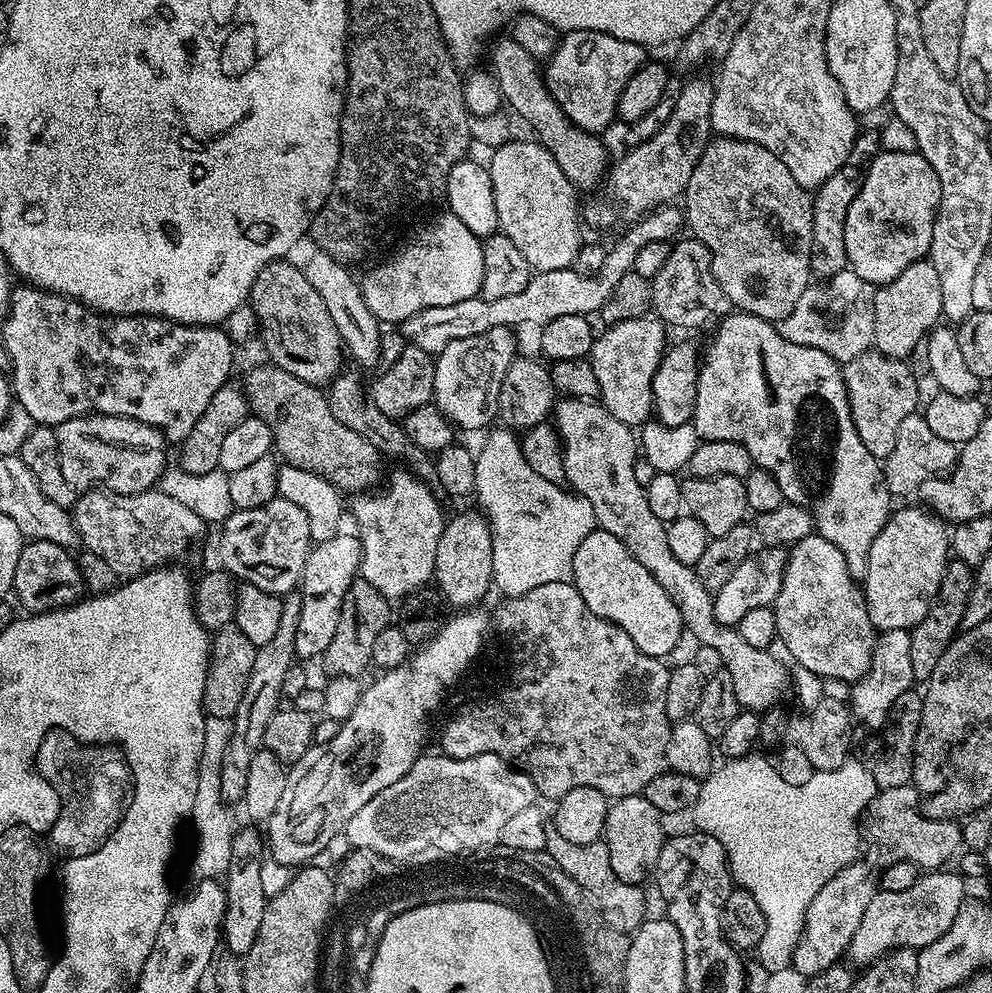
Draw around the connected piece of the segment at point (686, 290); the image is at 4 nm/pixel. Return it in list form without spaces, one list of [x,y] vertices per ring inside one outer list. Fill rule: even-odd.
[[[680,238],[671,245],[664,265],[652,281],[652,307],[665,325],[676,328],[696,328],[704,324],[725,303],[722,290],[714,278],[712,255],[708,247],[695,238]]]

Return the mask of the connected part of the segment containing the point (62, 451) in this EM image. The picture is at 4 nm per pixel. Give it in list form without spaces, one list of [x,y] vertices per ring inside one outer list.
[[[79,416],[55,425],[55,430],[58,438],[58,463],[62,465],[62,474],[66,482],[70,482],[70,486],[77,490],[99,490],[123,496],[146,492],[159,485],[161,474],[170,464],[169,445],[163,432],[159,428],[152,428],[149,424],[142,424],[125,416]]]

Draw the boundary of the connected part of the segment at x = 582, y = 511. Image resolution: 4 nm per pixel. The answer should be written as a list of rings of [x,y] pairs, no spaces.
[[[496,426],[488,434],[480,452],[475,453],[474,499],[490,526],[495,591],[511,598],[534,590],[534,586],[546,586],[546,582],[571,580],[574,554],[578,554],[582,538],[598,528],[594,506],[567,487],[534,474],[520,453],[520,441],[513,429]]]

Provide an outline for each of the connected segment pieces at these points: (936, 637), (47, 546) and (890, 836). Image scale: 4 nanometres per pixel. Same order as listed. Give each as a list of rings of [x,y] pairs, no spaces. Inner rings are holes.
[[[955,558],[949,559],[942,574],[942,582],[938,586],[938,594],[932,600],[932,605],[928,607],[926,618],[922,618],[922,622],[918,622],[910,629],[912,634],[910,662],[914,665],[914,681],[926,682],[930,674],[934,674],[934,666],[938,666],[942,654],[946,654],[946,650],[961,631],[962,616],[966,614],[967,603],[970,602],[971,590],[974,586],[973,571],[973,565]]]
[[[28,540],[24,545],[22,554],[18,554],[18,566],[14,566],[14,582],[12,592],[16,600],[28,614],[43,612],[54,612],[59,608],[69,608],[85,595],[84,576],[80,573],[80,568],[76,565],[76,560],[72,557],[73,553],[67,548],[58,546],[54,542],[45,540]]]
[[[911,783],[877,791],[862,817],[862,858],[834,874],[816,894],[805,912],[803,931],[793,950],[791,967],[800,971],[801,977],[816,976],[847,953],[854,930],[858,930],[858,922],[862,922],[862,914],[866,914],[866,906],[874,902],[884,866],[912,862],[921,870],[940,870],[961,848],[961,825],[954,820],[935,820],[925,814],[920,794]]]

